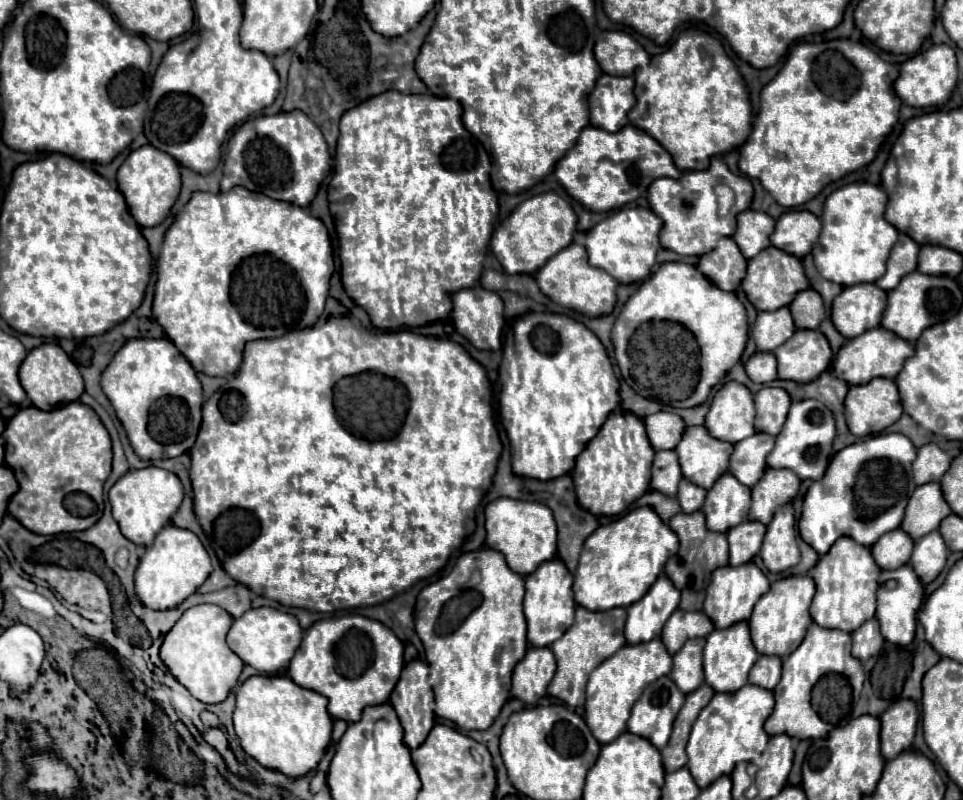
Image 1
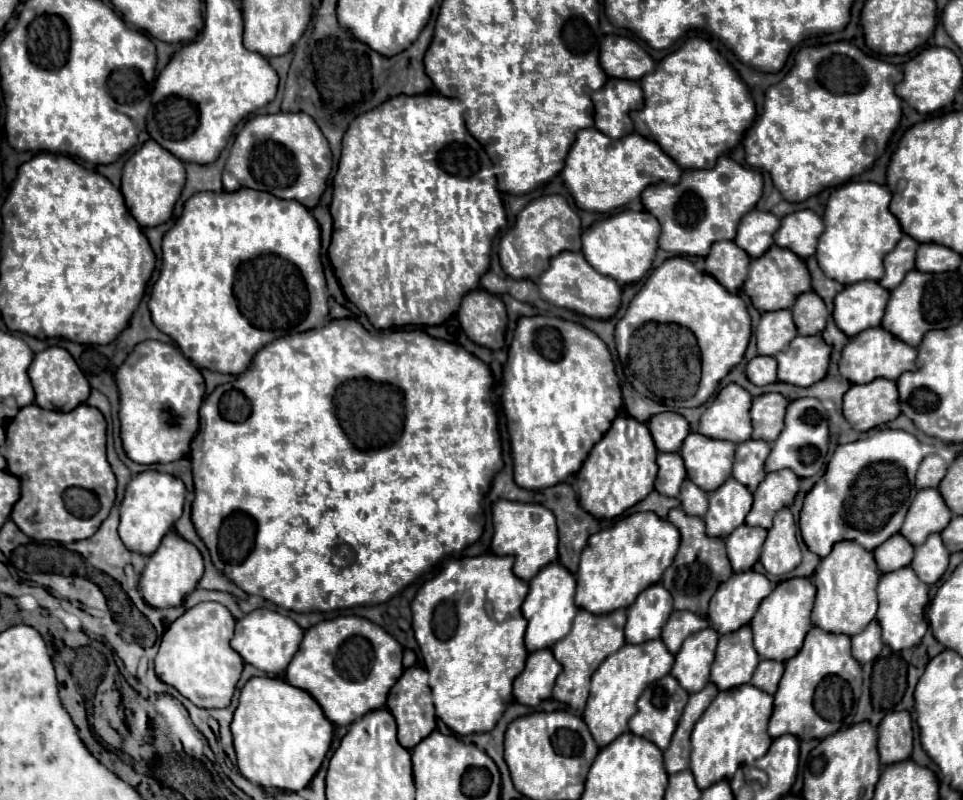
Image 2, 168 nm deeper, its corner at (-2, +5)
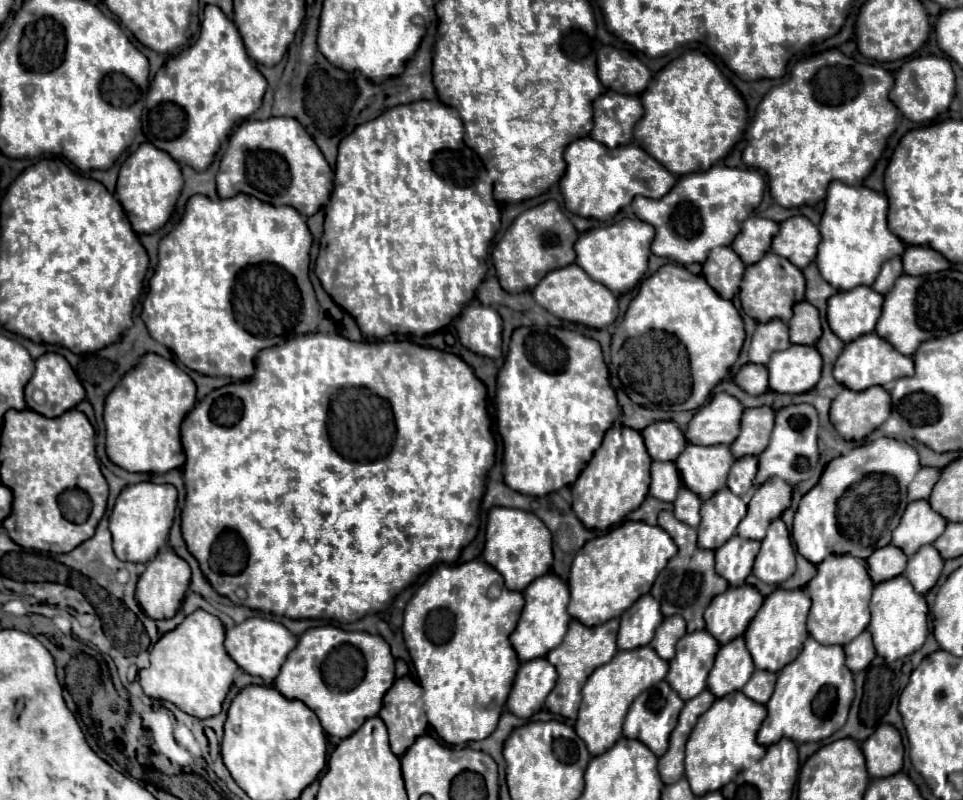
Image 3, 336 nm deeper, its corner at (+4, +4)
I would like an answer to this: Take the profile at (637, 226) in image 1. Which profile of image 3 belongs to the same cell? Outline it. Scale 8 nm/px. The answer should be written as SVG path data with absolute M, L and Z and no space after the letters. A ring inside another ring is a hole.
M623 218L615 224L587 230L575 242L577 264L593 280L599 280L615 296L621 296L621 294L629 292L631 288L635 288L635 284L647 272L647 258L651 254L649 246L651 246L653 236L655 236L655 230L651 228L651 224L637 220L637 218Z

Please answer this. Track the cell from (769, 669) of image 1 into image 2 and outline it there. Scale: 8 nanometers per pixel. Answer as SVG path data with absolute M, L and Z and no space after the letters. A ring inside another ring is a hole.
M761 661L757 665L757 671L753 673L751 685L755 685L757 689L773 695L777 691L777 683L783 675L783 665L777 661Z

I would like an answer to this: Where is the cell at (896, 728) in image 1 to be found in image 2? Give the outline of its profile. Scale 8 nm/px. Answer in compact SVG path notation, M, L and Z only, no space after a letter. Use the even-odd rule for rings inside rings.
M893 711L877 727L877 749L883 765L893 765L911 757L913 729L907 711Z

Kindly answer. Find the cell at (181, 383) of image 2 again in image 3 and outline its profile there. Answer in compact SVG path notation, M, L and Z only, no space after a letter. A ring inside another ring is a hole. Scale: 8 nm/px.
M143 354L105 400L107 456L127 472L163 474L185 464L179 426L195 406L195 382L169 358Z

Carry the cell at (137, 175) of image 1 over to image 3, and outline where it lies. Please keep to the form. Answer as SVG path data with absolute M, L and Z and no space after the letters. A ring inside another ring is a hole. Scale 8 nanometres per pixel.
M143 142L123 164L119 170L119 180L117 180L117 200L121 202L133 230L137 234L151 234L159 230L171 216L175 202L181 194L183 188L183 176L181 168L167 152L159 152L153 144Z

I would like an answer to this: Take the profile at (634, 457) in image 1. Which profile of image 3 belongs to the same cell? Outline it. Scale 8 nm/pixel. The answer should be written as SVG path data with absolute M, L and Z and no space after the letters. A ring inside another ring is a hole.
M615 424L605 432L603 444L595 450L595 456L589 460L587 468L579 474L577 482L571 486L573 494L573 512L577 518L595 530L609 530L619 524L631 510L639 508L647 496L651 482L651 456L643 444L641 432L633 428Z

